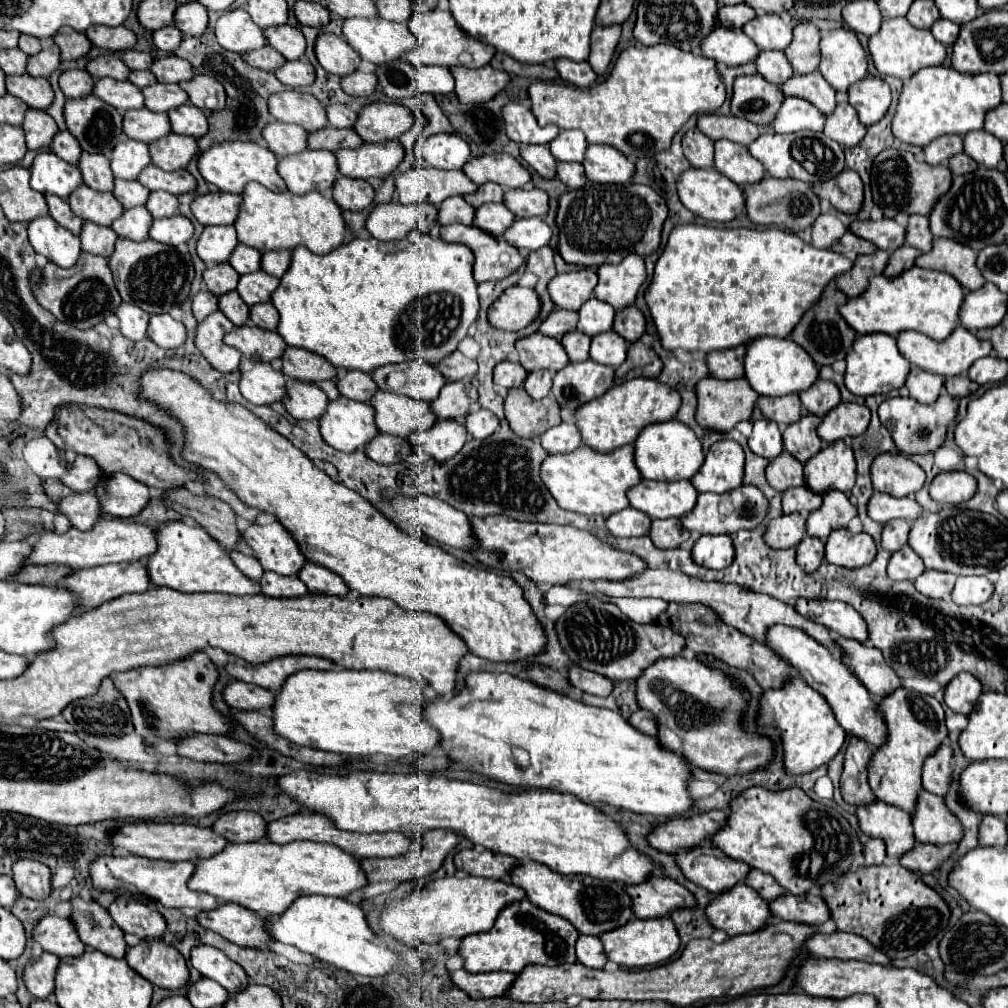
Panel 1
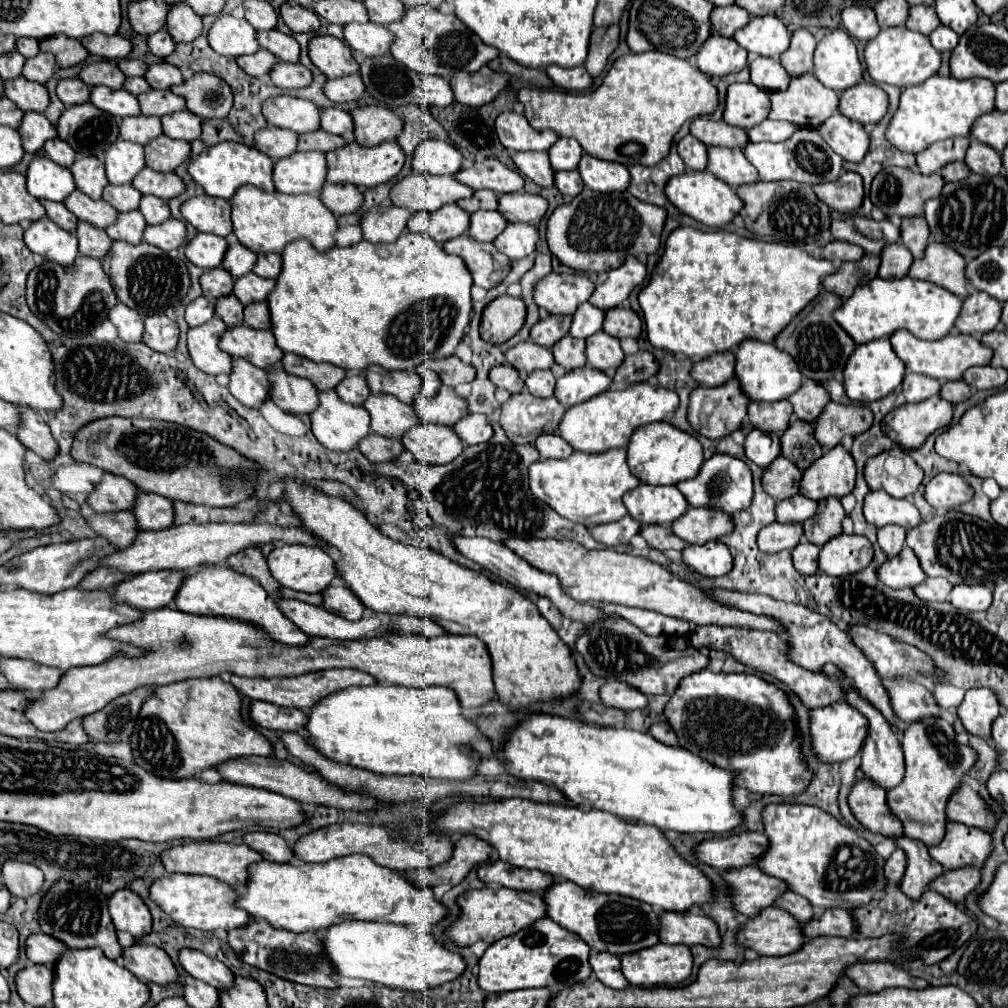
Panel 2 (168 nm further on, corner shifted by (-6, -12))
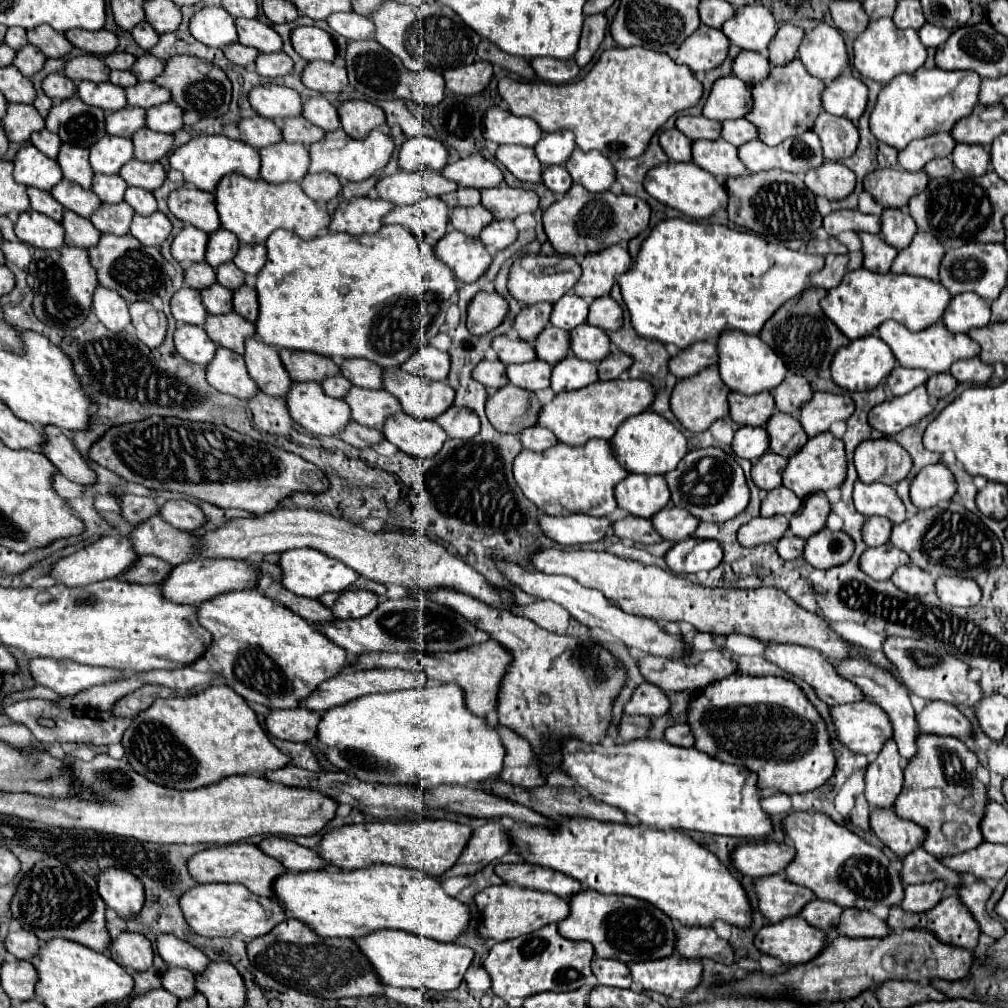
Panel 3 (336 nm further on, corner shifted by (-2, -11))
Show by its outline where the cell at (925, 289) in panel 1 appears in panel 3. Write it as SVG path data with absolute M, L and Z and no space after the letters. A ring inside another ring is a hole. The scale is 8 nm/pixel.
M857 269L845 275L839 287L829 291L829 295L821 301L821 309L851 341L855 341L875 333L877 327L887 319L905 325L909 331L923 331L941 321L949 303L951 303L949 291L945 291L941 283L929 281L925 277L895 273L881 275L867 269Z

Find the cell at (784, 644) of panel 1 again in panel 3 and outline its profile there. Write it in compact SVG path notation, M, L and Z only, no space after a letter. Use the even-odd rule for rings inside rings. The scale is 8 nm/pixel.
M887 739L877 759L867 765L865 797L871 807L893 807L895 797L901 793L901 785L901 755L895 741Z

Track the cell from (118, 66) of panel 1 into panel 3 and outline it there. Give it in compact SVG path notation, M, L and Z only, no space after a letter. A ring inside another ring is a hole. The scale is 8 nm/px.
M81 55L73 57L65 65L65 75L73 79L75 83L79 81L93 81L93 83L105 83L109 79L111 69L105 67L101 57L95 55Z

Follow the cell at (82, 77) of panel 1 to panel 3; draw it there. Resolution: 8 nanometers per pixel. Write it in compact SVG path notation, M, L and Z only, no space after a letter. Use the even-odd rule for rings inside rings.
M51 73L43 81L43 91L47 97L51 97L55 101L63 101L63 99L73 97L77 87L75 87L75 81L71 81L69 77L65 77L61 73Z

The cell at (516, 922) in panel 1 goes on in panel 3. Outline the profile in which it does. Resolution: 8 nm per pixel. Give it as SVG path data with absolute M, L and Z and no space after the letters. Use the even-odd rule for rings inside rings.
M551 923L529 935L495 943L483 961L483 969L491 977L491 991L501 999L511 1001L515 997L525 999L525 995L535 995L541 991L575 991L591 975L589 963L593 955L595 951L591 943L569 941L561 937L557 925Z

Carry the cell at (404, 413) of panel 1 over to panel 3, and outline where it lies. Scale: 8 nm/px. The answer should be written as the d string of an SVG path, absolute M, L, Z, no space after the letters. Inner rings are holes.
M353 387L345 401L351 407L351 417L359 425L371 427L381 431L385 421L393 417L395 413L401 411L401 403L387 393L385 389L373 391L373 389L363 389L363 387Z

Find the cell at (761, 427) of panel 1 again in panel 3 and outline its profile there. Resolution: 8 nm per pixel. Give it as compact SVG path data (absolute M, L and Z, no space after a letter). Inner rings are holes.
M741 427L733 439L733 451L737 457L757 461L769 451L769 435L763 427Z

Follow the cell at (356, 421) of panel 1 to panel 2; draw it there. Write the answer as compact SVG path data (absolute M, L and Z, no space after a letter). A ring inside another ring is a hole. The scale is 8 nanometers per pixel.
M335 390L319 392L319 406L311 412L311 430L329 450L353 450L371 432L369 412L363 406L345 404Z

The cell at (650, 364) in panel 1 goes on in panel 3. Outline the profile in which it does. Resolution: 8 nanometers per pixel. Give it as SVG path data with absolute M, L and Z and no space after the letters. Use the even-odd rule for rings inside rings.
M611 353L599 363L599 379L619 379L623 371L627 371L633 365L633 359L627 353Z

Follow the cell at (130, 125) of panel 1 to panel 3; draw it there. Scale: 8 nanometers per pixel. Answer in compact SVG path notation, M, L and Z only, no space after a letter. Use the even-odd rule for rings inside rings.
M125 107L115 113L107 113L107 133L117 137L133 137L135 131L145 127L145 109Z

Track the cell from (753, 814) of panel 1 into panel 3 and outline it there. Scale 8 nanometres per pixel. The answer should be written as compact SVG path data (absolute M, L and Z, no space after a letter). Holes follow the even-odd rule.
M791 811L789 815L783 817L781 823L783 823L783 833L793 841L793 847L795 847L795 857L783 869L783 875L793 883L805 885L807 889L811 889L817 895L817 899L833 901L839 907L857 905L859 909L871 909L875 905L893 907L903 899L903 885L899 879L899 871L891 865L887 855L879 847L865 843L859 835L855 835L847 827L837 825L827 815L817 815L811 811Z

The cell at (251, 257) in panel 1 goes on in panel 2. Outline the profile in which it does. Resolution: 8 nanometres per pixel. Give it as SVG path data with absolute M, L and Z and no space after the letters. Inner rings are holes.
M233 242L233 244L229 244L229 248L227 248L225 256L223 256L223 264L221 266L233 278L239 278L239 276L245 276L247 272L251 272L255 260L257 260L255 252L249 252L249 248L245 248L243 244Z

